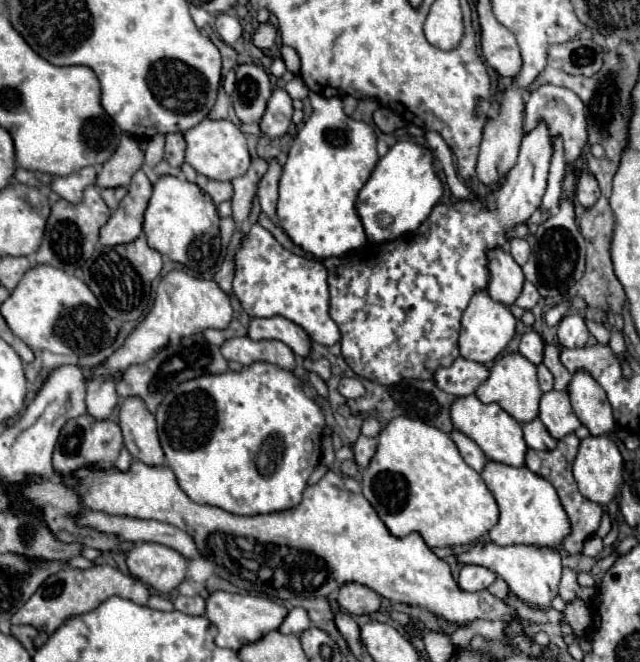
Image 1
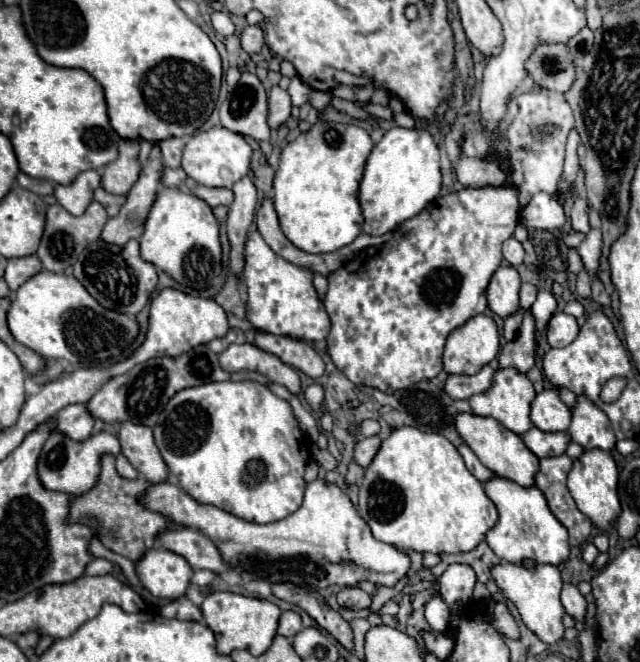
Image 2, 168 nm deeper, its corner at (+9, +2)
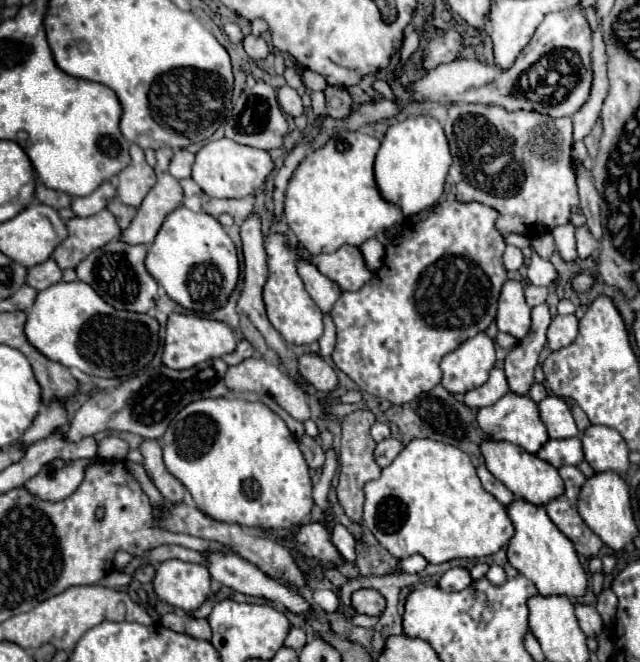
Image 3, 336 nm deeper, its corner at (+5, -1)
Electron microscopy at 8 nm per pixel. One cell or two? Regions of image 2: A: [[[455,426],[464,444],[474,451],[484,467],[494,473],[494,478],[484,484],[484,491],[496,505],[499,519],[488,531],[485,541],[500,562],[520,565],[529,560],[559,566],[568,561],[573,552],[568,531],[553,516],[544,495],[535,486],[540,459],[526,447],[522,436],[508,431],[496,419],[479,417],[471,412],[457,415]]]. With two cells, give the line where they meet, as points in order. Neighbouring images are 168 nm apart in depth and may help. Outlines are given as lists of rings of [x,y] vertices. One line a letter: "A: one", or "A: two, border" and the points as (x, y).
A: two, border (494, 476), (509, 478), (521, 486), (534, 486)

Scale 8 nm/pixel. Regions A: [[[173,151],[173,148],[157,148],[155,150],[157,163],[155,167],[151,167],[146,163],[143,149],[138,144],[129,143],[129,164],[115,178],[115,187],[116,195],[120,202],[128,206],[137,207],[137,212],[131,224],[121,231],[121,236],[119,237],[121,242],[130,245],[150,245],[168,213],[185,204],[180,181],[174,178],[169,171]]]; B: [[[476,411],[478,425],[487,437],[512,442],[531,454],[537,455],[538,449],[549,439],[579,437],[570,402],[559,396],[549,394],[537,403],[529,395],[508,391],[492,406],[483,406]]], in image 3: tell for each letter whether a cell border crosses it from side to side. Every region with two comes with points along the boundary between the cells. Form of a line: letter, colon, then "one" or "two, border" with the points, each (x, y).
A: two, border (153, 167), (155, 181), (138, 207)
B: two, border (537, 403), (539, 417), (546, 428), (549, 438)

